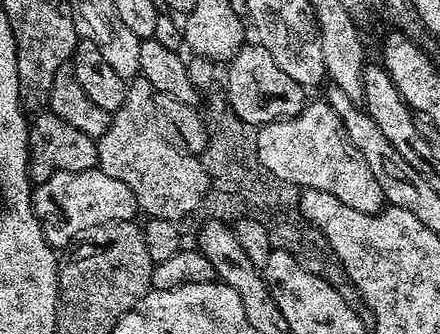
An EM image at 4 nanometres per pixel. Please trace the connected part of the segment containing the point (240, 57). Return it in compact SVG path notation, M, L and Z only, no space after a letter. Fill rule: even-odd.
M245 42L231 60L228 68L228 104L232 107L232 116L244 124L263 126L273 124L275 120L286 120L296 116L306 103L306 90L270 55L266 46L255 42Z

